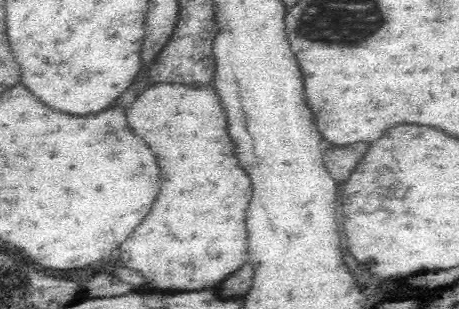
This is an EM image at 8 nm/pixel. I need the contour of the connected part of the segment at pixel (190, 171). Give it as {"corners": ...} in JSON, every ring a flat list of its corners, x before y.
{"corners":[[153,83,149,85,139,97,137,101,131,105,131,109,127,111,127,123,131,127,131,131,135,135,139,135,153,151,159,167,161,167,161,191,159,197,151,209,151,213,143,219,143,223,133,229,131,237,127,237,127,241,123,241,123,245,119,247,121,251,121,263,129,269,137,269,141,271,147,281,151,281,151,289,163,289,170,292,199,291,215,287,219,281,223,281,229,273,235,273,243,263,247,263,247,231,245,231,245,209,249,203,249,183,247,183,247,175,243,175,233,159,233,145,227,139,225,133,225,113,223,107,219,103,219,97,215,95,211,85,201,85,201,87,187,87,187,85,177,85,177,83]]}

